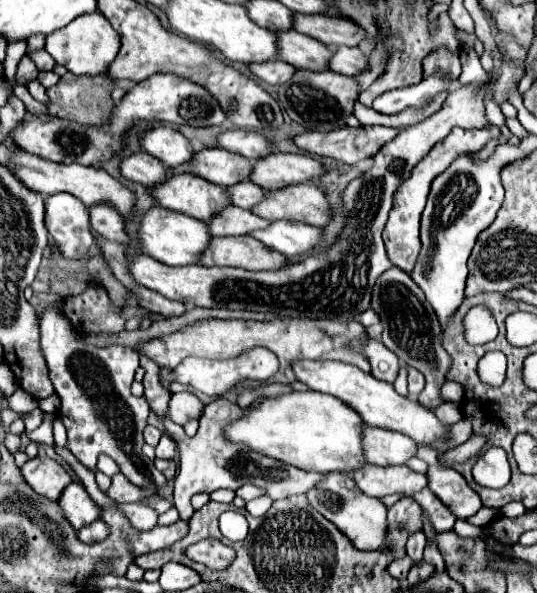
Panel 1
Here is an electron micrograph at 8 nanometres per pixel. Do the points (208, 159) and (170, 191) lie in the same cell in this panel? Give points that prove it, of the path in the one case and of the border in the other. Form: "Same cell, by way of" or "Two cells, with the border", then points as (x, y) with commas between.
Two cells, with the border (171, 176), (180, 173), (193, 173), (207, 179), (210, 183), (226, 188)

